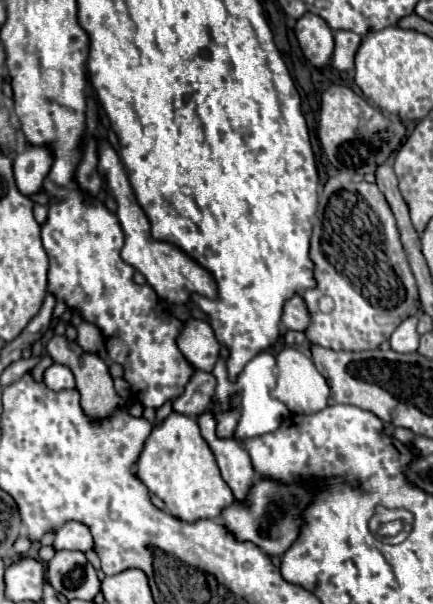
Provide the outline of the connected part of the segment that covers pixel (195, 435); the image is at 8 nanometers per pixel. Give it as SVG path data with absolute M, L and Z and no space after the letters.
M172 412L160 424L154 424L136 460L136 476L152 494L164 500L170 514L186 522L216 518L222 506L230 506L230 502L234 502L234 494L222 480L214 454L200 436L198 424L192 416L178 412Z

